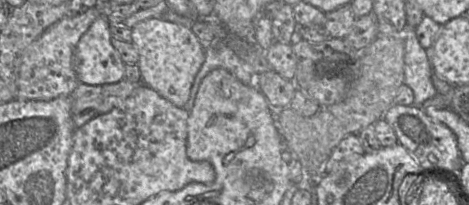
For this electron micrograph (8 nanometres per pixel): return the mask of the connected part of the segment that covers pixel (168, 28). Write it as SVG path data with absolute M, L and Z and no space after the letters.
M150 18L139 22L132 30L132 43L139 59L141 81L177 107L185 107L196 75L205 61L205 48L186 26L163 19Z

